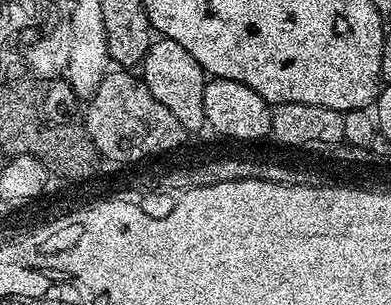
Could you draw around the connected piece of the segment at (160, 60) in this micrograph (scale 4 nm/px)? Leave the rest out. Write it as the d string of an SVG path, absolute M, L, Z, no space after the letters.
M154 39L139 64L139 75L145 81L147 90L151 90L151 94L155 94L155 98L159 98L159 102L163 102L171 114L175 114L179 126L183 126L186 133L193 134L206 127L203 90L207 73L199 66L199 62L195 62L195 58L191 58L191 54L187 54L187 50L183 50L183 46L179 46L179 42Z

